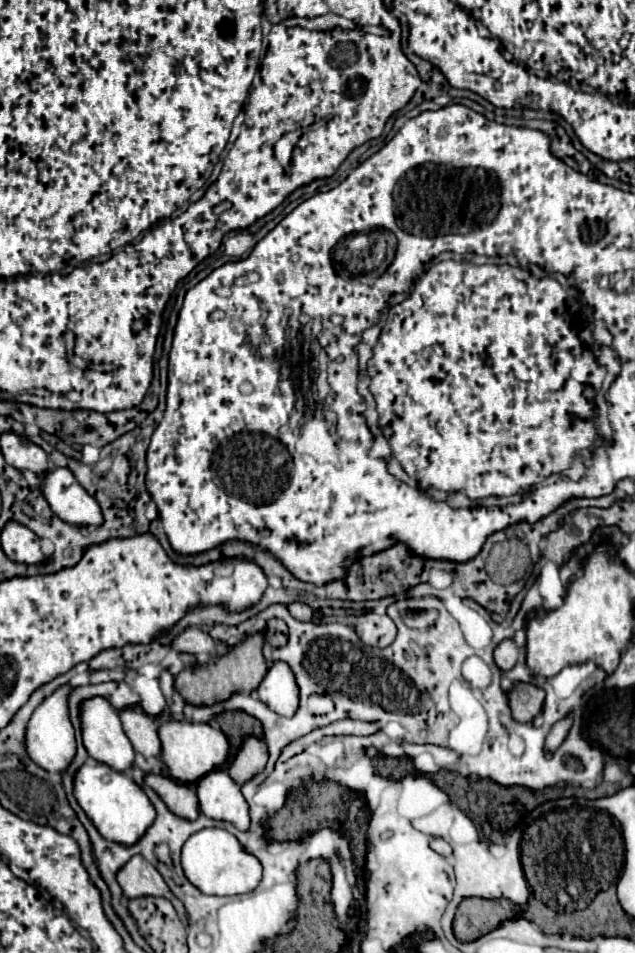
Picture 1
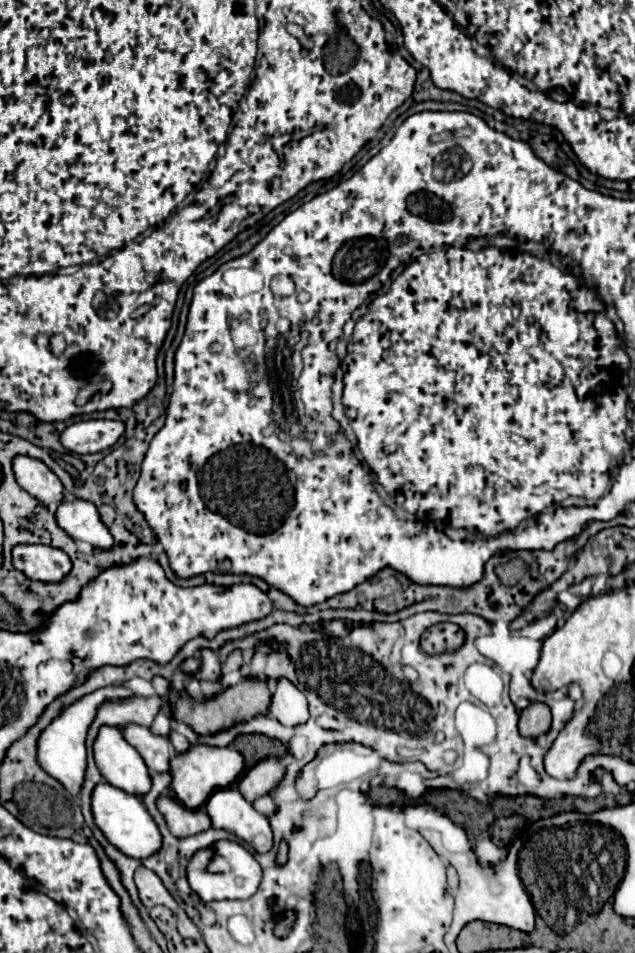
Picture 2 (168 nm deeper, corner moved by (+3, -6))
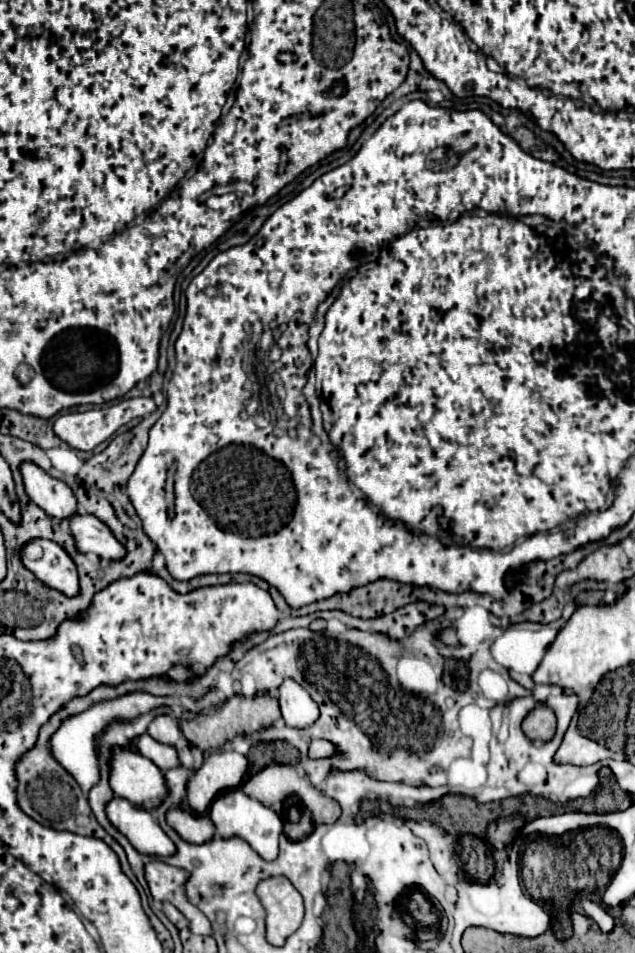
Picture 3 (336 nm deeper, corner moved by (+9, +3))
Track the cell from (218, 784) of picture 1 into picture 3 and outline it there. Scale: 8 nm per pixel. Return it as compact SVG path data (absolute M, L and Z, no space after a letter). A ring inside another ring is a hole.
M233 789L233 791L227 791L227 793L219 795L209 809L209 817L215 823L215 829L217 829L219 837L223 837L223 839L241 837L265 861L277 859L277 855L279 855L279 835L283 831L281 817L273 809L261 805L257 799L251 799L249 795L245 795L241 789Z

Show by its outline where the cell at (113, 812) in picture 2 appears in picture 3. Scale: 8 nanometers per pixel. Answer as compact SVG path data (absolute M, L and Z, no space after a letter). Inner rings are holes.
M115 797L107 805L107 817L139 853L157 857L175 855L175 843L165 835L149 811L135 809L127 799Z

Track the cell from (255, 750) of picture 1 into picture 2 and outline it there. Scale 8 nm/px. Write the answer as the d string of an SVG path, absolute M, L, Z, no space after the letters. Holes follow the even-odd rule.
M265 758L243 774L243 778L237 782L237 790L243 794L245 800L253 802L255 798L269 794L271 788L277 786L285 772L285 766L287 766L285 758L283 760Z

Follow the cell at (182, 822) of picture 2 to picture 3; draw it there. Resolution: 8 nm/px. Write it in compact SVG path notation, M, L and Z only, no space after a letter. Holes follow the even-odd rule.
M173 809L173 811L169 811L167 819L169 819L169 825L171 825L187 843L201 845L201 843L211 841L213 835L215 835L215 827L213 827L213 823L211 823L211 819L209 819L207 815L199 817L199 815L187 813L187 811L183 811L183 809Z

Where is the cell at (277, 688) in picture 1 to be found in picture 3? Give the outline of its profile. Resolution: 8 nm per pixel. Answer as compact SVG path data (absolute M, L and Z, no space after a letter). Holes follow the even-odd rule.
M285 679L285 683L279 687L279 705L283 721L289 727L305 729L319 719L317 703L299 683L293 683L293 679Z

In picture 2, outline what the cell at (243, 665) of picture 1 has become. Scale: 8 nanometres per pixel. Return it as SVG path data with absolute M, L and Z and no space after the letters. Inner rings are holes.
M247 676L239 684L229 686L207 700L191 700L189 696L179 694L177 700L173 702L173 714L177 720L181 718L185 724L189 724L195 732L213 734L217 730L229 728L231 724L235 724L235 720L249 720L251 716L263 714L269 708L269 702L271 702L271 692L267 688L267 682L255 676Z

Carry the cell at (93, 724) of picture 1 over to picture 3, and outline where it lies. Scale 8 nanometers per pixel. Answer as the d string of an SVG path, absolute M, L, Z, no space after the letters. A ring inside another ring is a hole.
M117 747L111 759L111 789L137 809L157 809L169 795L163 771L147 757Z

